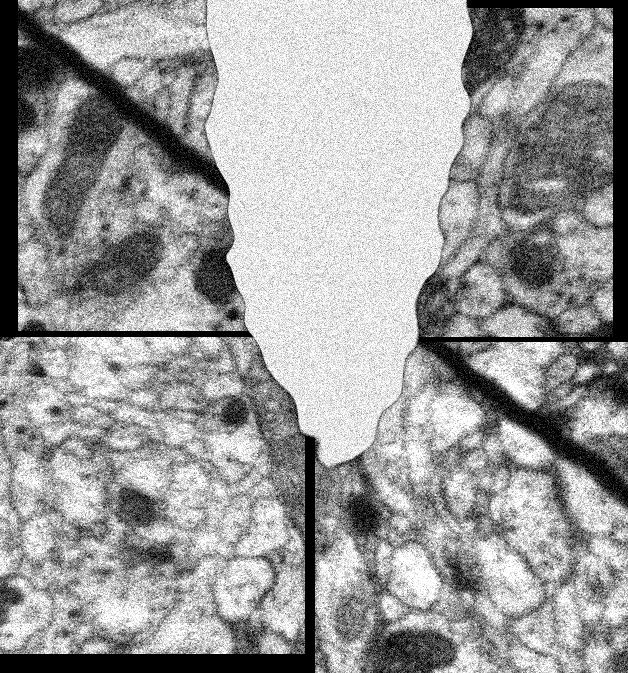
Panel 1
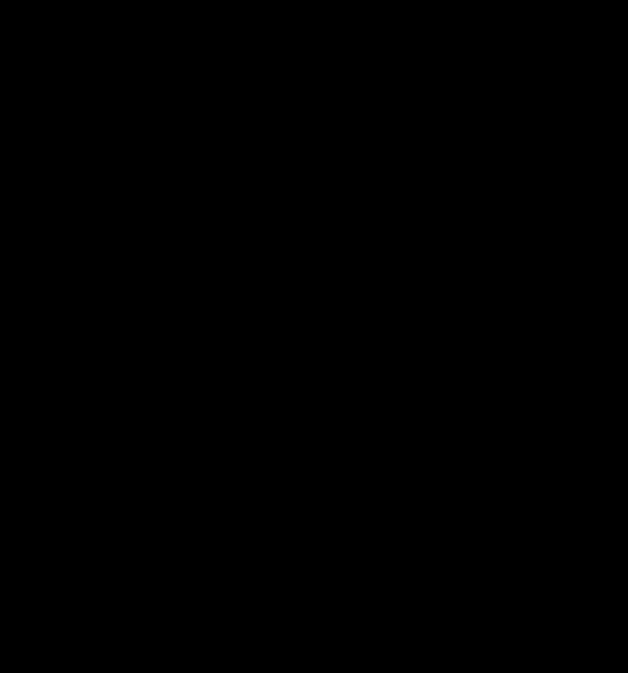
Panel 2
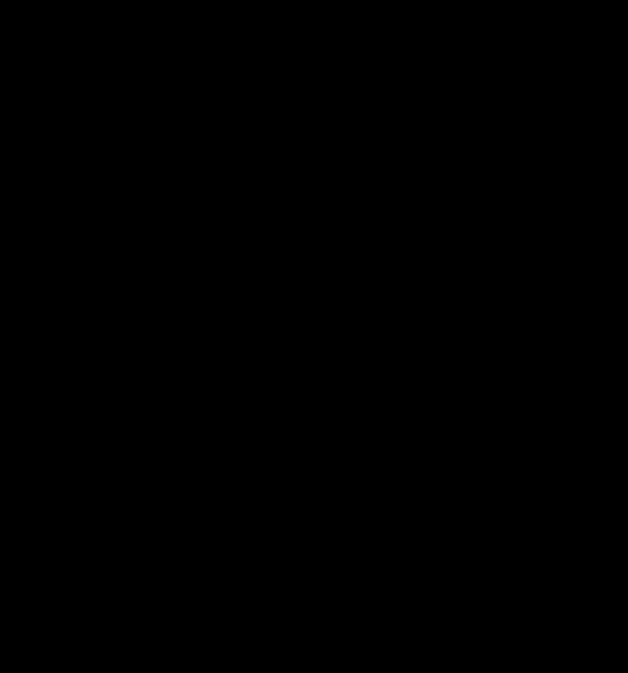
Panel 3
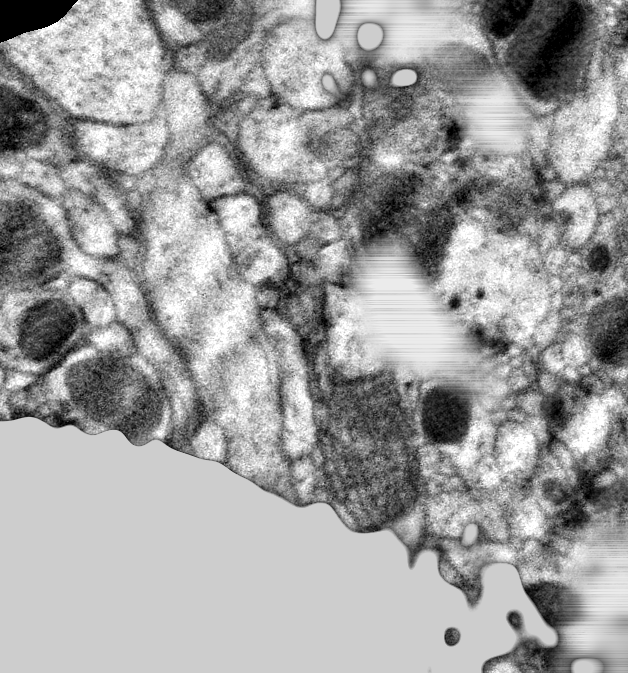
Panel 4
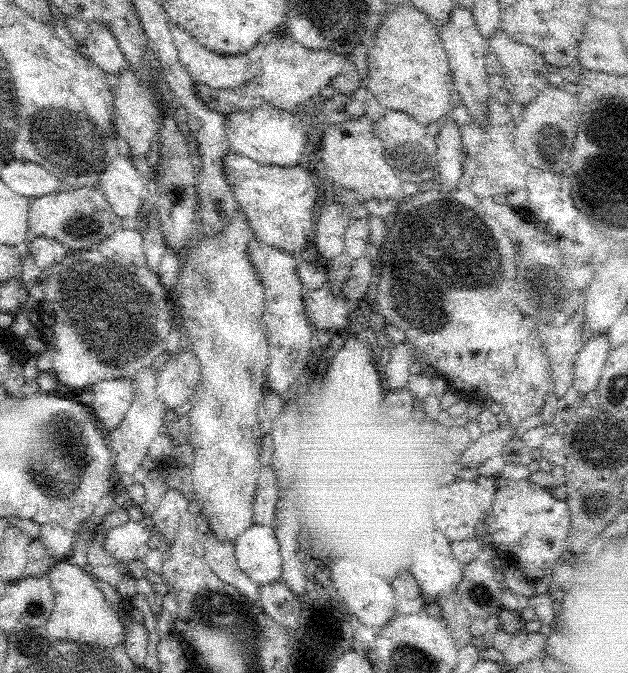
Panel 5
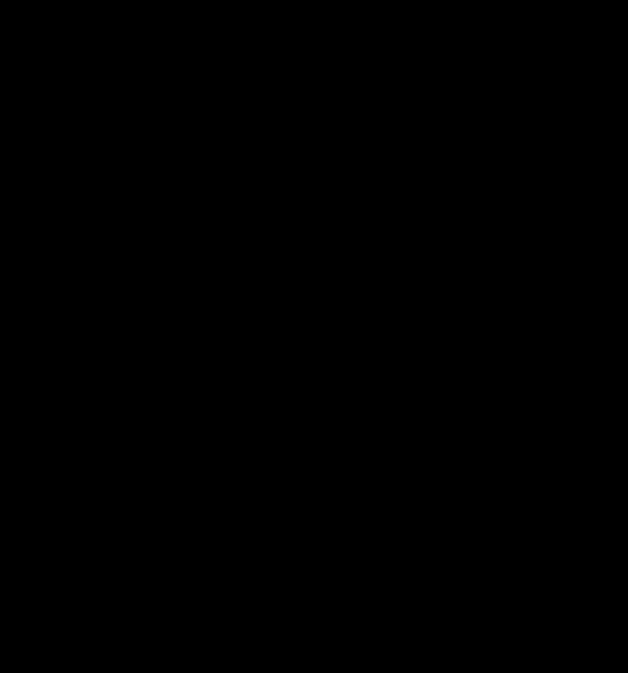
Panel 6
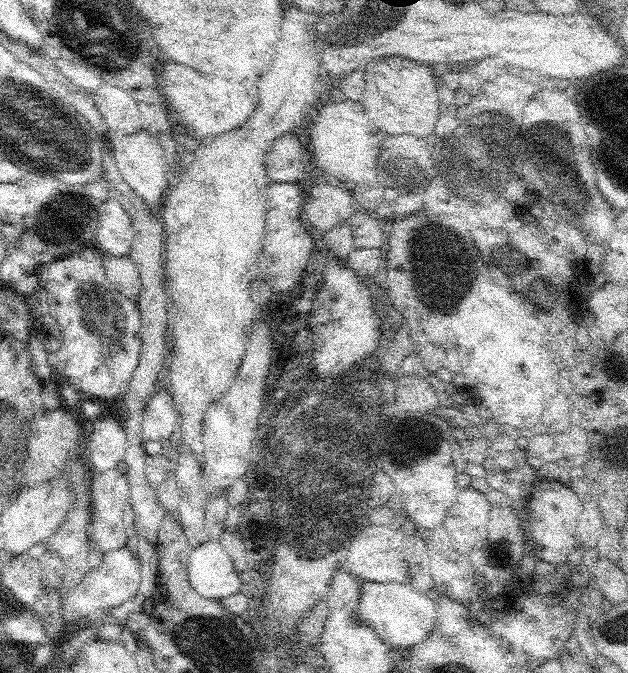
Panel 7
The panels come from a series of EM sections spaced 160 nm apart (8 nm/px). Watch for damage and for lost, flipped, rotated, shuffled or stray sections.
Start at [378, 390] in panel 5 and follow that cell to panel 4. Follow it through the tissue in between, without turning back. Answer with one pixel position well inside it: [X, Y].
[359, 342]

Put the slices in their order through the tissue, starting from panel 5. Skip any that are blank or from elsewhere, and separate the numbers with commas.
5, 4, 7, 1

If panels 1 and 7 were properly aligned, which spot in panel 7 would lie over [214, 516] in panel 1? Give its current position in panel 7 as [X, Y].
[442, 545]

